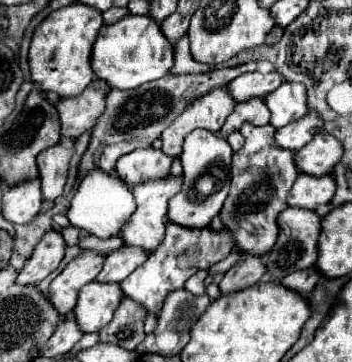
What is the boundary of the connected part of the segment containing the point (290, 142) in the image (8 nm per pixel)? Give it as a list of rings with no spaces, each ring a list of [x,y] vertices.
[[[308,112],[304,118],[290,122],[284,128],[278,128],[274,134],[276,144],[282,148],[288,148],[288,150],[300,150],[302,146],[306,146],[310,142],[310,138],[318,130],[322,130],[322,124],[324,124],[324,120],[318,118],[316,112]]]

